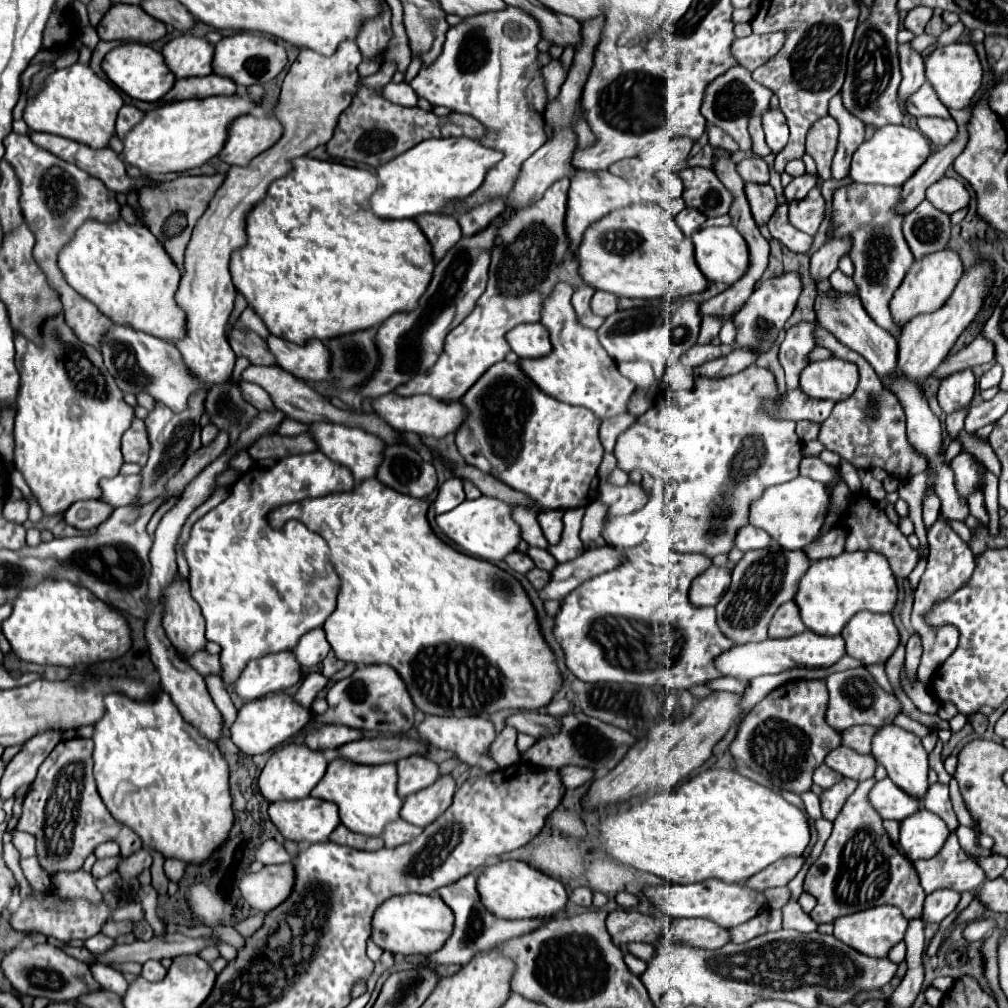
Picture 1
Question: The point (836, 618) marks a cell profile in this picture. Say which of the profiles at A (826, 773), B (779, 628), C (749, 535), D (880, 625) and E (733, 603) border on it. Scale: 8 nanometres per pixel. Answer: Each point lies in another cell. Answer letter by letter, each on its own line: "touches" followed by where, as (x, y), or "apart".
A: apart
B: touches (799, 615)
C: apart
D: touches (863, 610)
E: touches (798, 580)

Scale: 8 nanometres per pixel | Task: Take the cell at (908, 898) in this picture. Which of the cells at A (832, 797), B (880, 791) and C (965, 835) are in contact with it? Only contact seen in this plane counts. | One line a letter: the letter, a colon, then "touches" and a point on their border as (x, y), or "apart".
A: touches (845, 801)
B: touches (870, 804)
C: apart

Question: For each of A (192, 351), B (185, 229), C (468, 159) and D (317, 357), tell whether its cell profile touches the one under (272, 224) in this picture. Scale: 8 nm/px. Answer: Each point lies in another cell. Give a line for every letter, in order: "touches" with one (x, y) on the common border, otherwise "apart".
A: touches (249, 213)
B: apart
C: touches (373, 209)
D: touches (296, 342)

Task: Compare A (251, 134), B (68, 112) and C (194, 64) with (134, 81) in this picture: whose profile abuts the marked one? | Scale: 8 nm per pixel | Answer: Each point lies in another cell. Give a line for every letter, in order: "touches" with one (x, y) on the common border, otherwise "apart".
A: apart
B: touches (113, 85)
C: touches (167, 67)

